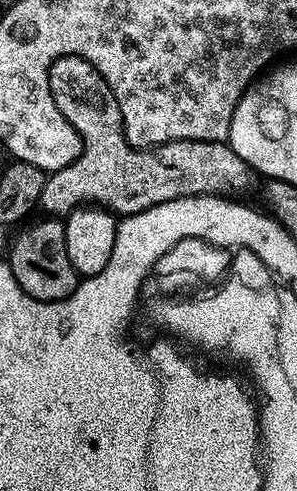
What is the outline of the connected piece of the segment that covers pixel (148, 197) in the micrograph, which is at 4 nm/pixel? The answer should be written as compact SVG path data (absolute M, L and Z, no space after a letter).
M76 55L57 57L50 64L48 87L60 115L78 132L80 148L77 159L68 167L47 176L38 200L43 214L65 215L73 209L97 207L119 218L130 217L181 197L229 198L244 192L254 181L250 164L240 159L226 141L180 139L148 149L129 145L122 132L116 95L88 59Z

